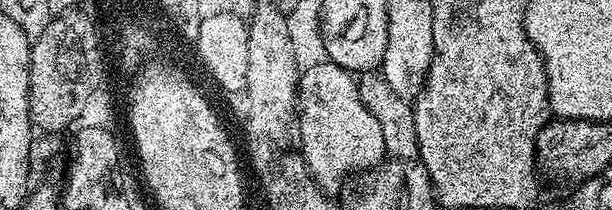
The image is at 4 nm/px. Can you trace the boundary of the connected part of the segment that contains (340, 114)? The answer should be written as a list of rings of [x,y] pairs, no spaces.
[[[326,59],[306,66],[299,75],[297,103],[299,155],[324,192],[336,194],[347,174],[370,170],[383,163],[386,149],[381,123],[361,101],[358,82],[350,70]]]

